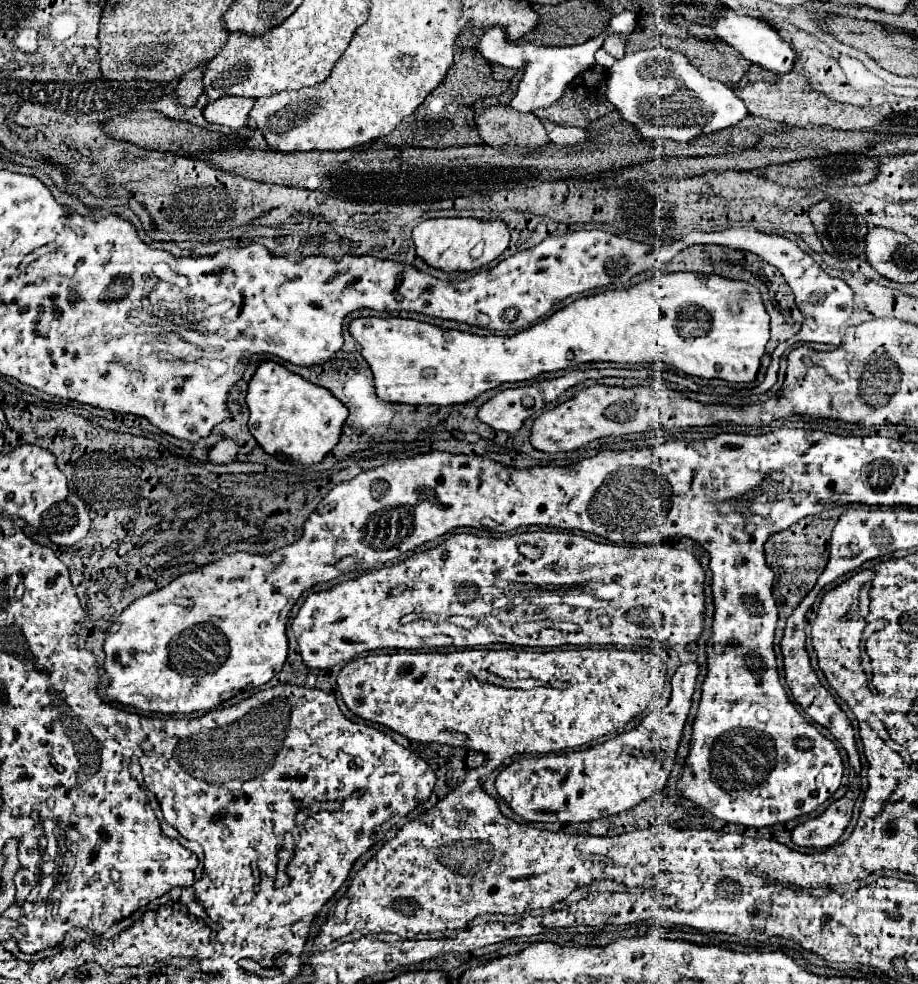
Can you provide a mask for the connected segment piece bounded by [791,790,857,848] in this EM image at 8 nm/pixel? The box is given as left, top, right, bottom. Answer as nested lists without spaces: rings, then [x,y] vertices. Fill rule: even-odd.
[[[847,790],[847,794],[839,800],[835,800],[821,816],[809,818],[803,824],[795,826],[795,830],[791,832],[793,844],[797,844],[801,848],[833,846],[851,820],[855,798],[857,798],[855,790]]]

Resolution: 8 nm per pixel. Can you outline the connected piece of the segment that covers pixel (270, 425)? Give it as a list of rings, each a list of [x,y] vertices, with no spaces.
[[[261,362],[249,382],[247,406],[251,412],[249,432],[259,446],[277,460],[313,466],[321,462],[339,442],[347,408],[325,388],[303,380],[277,362]]]

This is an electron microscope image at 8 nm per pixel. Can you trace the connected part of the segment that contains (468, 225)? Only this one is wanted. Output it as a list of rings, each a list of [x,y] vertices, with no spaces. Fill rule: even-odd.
[[[435,218],[435,220],[423,220],[419,226],[413,230],[413,242],[415,242],[415,252],[429,264],[431,268],[439,268],[443,272],[471,272],[479,270],[481,266],[489,264],[491,260],[499,258],[503,250],[509,244],[509,230],[503,222],[481,222],[475,218]],[[483,242],[483,256],[479,260],[473,260],[469,256],[471,248]]]

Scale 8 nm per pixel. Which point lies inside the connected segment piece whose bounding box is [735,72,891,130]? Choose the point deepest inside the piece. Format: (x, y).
(791, 99)

